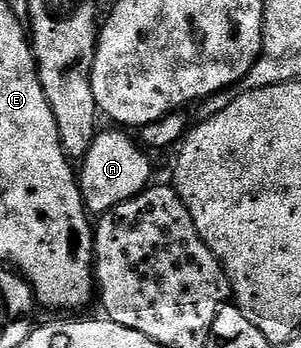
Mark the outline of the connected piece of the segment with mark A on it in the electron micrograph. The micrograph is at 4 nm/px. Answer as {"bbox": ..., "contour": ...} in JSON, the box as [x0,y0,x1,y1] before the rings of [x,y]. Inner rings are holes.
{"bbox":[79,131,152,214],"contour":[[[100,131],[93,146],[89,146],[89,154],[85,154],[81,161],[79,189],[88,213],[91,214],[102,214],[113,210],[113,206],[121,206],[121,202],[139,196],[152,183],[151,156],[140,147],[134,135],[126,136],[123,133],[126,131],[115,131],[119,132]]]}

